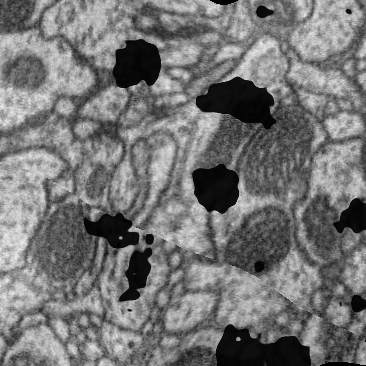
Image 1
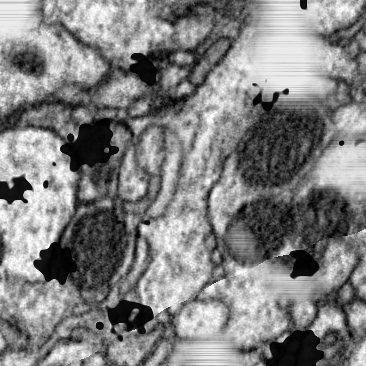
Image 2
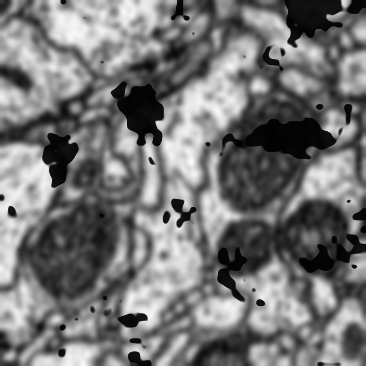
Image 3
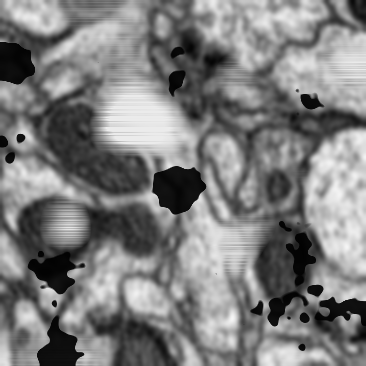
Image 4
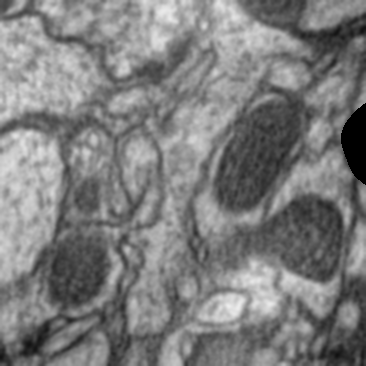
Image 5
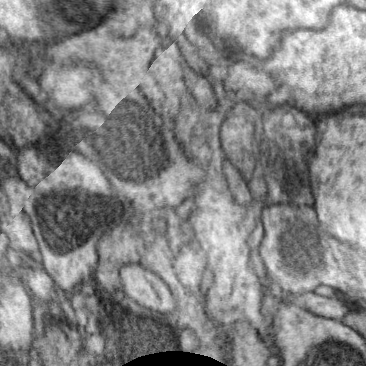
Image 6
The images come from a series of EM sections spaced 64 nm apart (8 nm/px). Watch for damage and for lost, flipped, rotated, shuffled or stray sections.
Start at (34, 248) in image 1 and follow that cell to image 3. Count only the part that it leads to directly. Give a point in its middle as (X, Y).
(70, 258)

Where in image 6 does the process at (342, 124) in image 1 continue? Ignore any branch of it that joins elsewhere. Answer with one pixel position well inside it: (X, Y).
(33, 169)

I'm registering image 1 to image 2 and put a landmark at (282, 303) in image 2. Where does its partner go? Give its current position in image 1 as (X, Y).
(316, 300)

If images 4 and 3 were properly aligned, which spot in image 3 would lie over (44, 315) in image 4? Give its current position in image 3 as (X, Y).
(331, 313)

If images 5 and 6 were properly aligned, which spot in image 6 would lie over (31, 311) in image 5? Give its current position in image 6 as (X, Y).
(347, 276)

